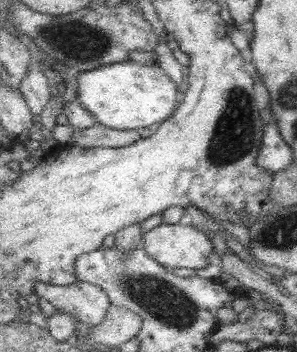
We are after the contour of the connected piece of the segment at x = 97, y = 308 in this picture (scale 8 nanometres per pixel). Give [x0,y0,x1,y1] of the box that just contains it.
[33,281,112,327]

